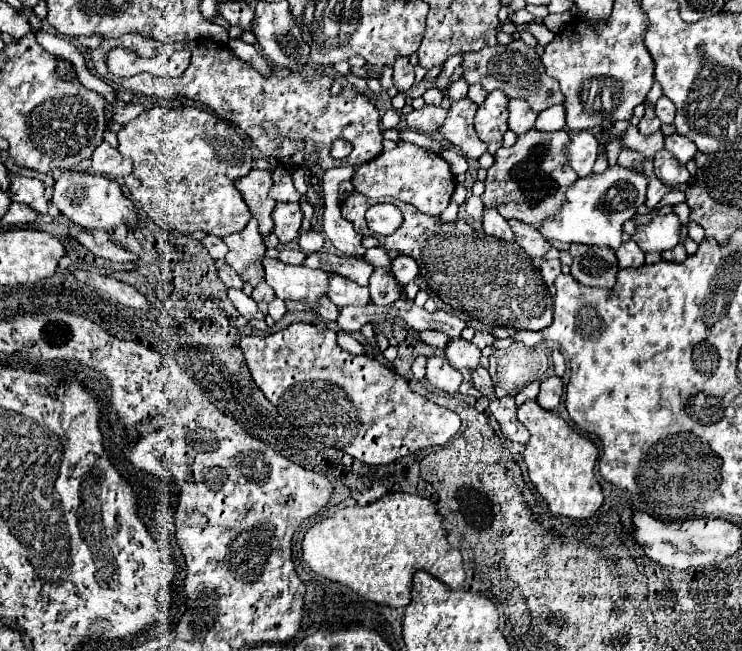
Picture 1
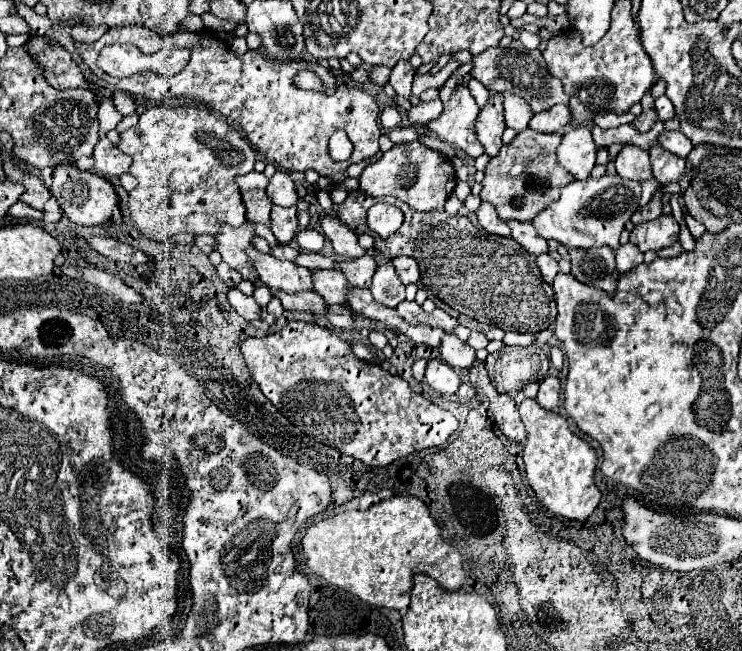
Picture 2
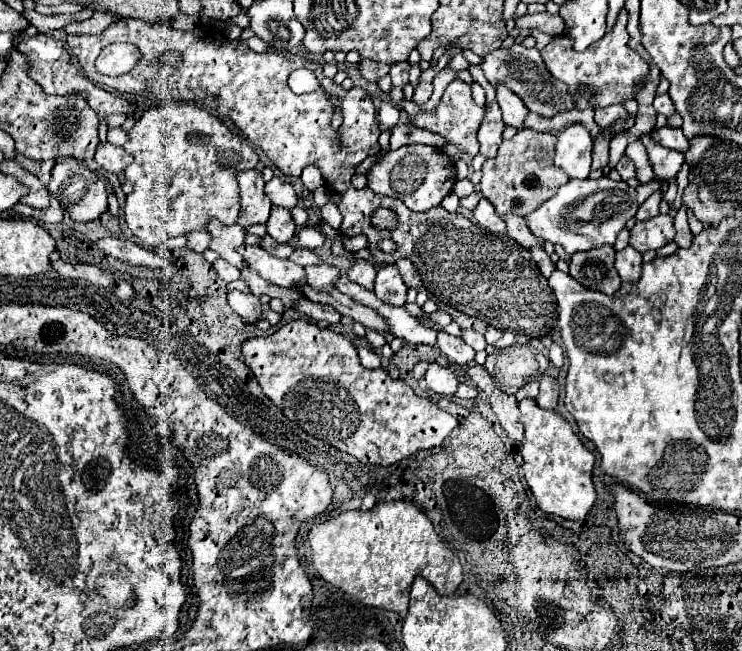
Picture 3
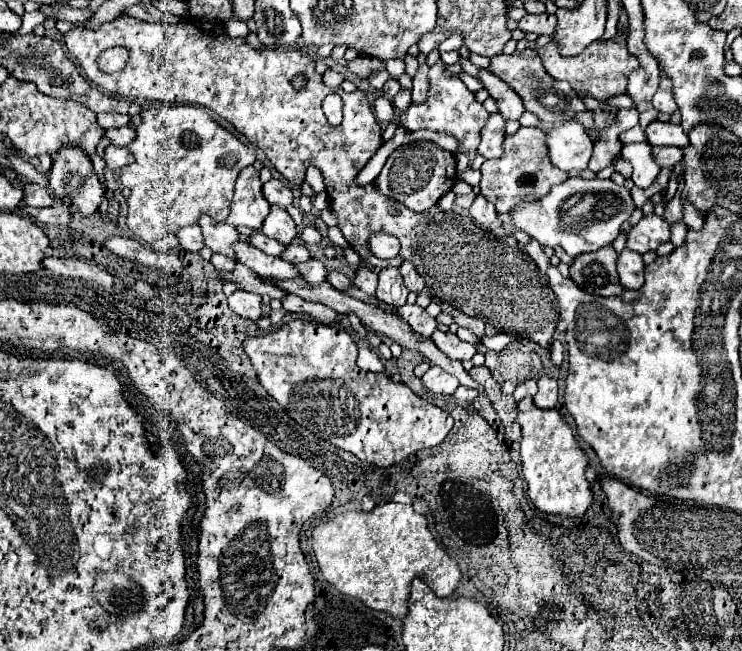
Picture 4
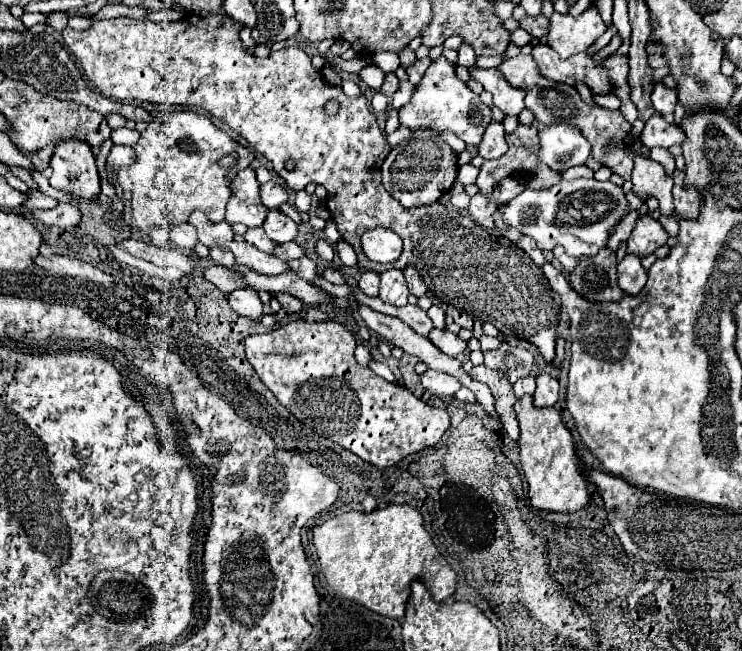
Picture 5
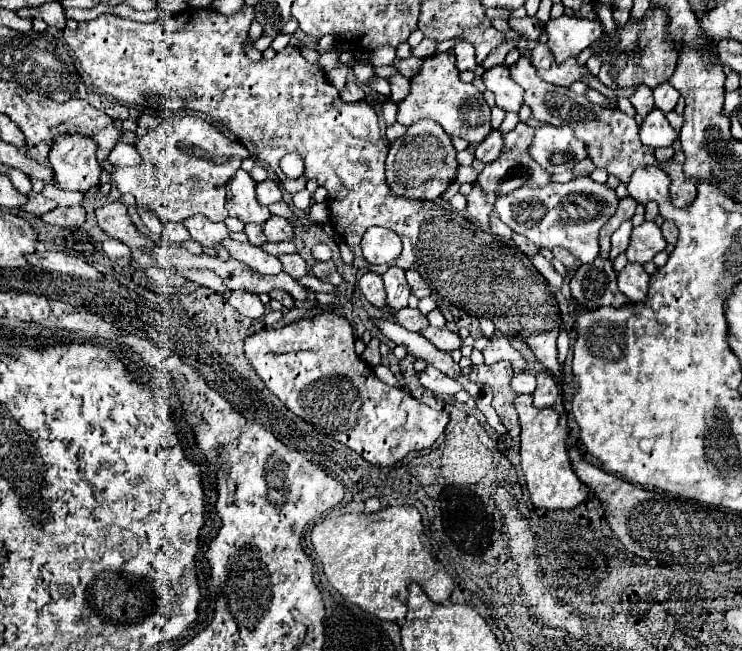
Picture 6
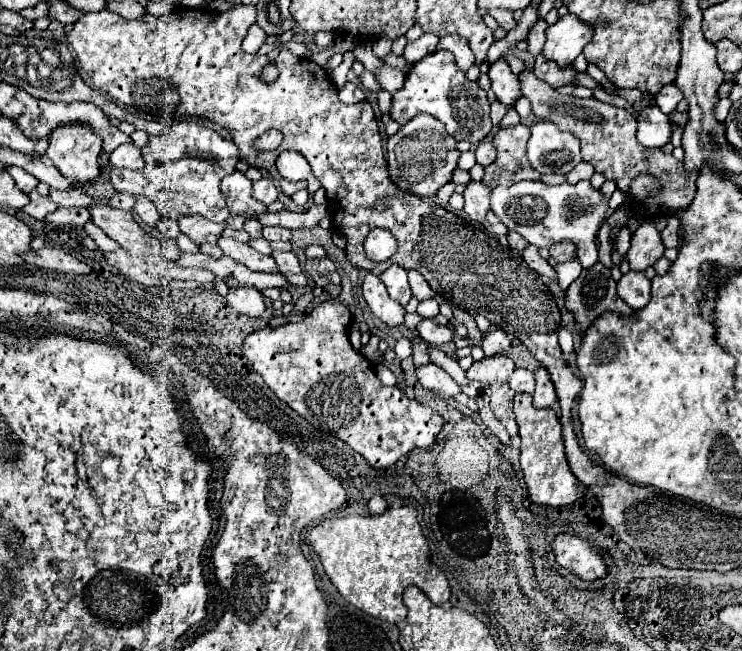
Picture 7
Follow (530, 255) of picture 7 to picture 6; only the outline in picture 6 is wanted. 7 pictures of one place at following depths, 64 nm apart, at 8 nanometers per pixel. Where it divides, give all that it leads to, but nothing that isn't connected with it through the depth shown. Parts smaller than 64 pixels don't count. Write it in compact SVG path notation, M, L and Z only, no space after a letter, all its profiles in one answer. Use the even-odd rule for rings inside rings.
M534 254L534 256L530 256L530 260L532 260L532 264L536 266L536 270L552 284L552 286L562 286L562 276L554 270L554 266L542 256L542 254Z

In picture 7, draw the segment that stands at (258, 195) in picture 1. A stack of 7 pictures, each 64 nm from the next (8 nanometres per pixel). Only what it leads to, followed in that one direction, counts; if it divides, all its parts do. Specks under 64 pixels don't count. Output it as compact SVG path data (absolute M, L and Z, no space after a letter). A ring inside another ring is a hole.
M232 172L224 176L220 190L226 190L226 202L232 214L256 218L256 214L266 212L266 206L252 198L252 182L242 172Z

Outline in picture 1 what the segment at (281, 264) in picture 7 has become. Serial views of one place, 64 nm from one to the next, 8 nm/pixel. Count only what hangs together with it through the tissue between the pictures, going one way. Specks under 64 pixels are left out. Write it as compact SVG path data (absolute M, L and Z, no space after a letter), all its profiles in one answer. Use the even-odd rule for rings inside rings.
M328 274L330 276L330 284L328 284L328 298L336 304L336 306L364 306L366 302L370 302L370 292L368 288L356 286L352 280L340 276L340 274Z

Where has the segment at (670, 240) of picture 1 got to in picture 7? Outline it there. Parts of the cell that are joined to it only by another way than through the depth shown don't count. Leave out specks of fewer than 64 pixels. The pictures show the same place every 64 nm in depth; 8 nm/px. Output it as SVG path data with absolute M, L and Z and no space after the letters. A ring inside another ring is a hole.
M642 222L634 232L630 250L626 254L630 268L636 272L644 272L648 266L654 266L654 262L662 258L662 254L664 254L664 244L660 232L652 222Z

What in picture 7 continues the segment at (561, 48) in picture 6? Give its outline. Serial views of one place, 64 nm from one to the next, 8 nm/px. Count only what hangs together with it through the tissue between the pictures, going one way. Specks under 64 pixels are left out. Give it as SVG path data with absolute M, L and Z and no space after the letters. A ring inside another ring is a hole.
M564 16L554 26L548 26L542 54L544 58L550 58L560 68L564 68L574 62L590 38L592 30L586 24L574 20L574 16Z

